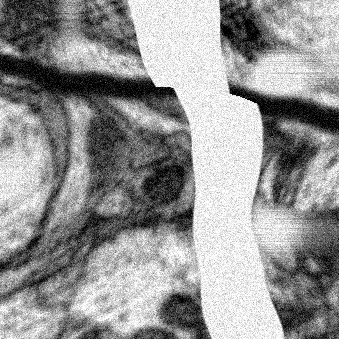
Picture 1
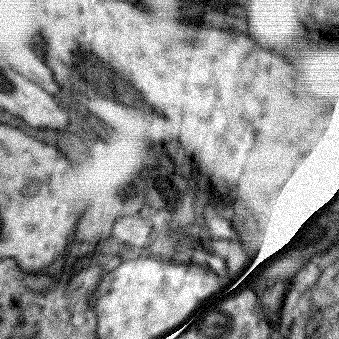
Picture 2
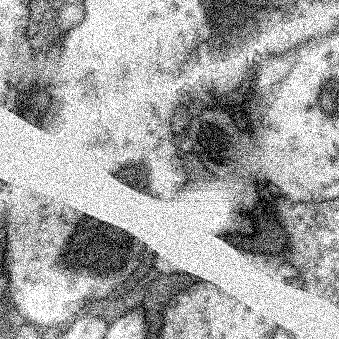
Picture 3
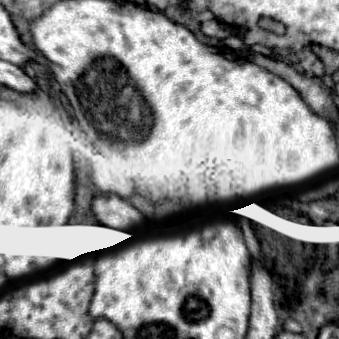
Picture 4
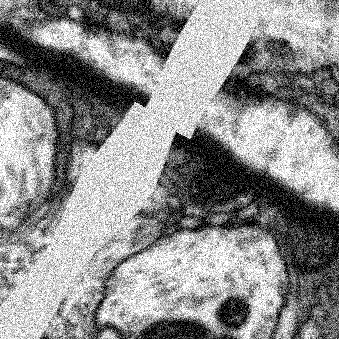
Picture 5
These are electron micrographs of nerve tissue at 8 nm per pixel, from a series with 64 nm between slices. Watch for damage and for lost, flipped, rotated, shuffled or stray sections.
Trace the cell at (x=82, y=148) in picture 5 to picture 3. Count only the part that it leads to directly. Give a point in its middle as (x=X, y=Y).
(x=242, y=195)

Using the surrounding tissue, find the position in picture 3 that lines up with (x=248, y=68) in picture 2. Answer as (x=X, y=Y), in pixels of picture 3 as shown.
(x=77, y=75)

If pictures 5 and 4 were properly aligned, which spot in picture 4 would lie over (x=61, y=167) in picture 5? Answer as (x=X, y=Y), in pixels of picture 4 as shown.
(x=79, y=203)

